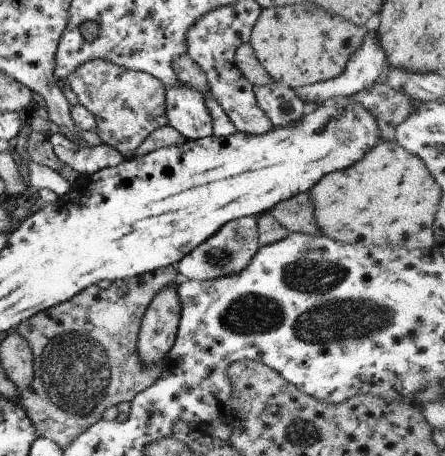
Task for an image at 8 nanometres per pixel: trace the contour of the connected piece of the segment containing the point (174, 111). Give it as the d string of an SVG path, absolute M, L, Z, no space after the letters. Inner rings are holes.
M188 84L165 90L167 124L187 140L213 135L210 113L204 105L204 96Z

